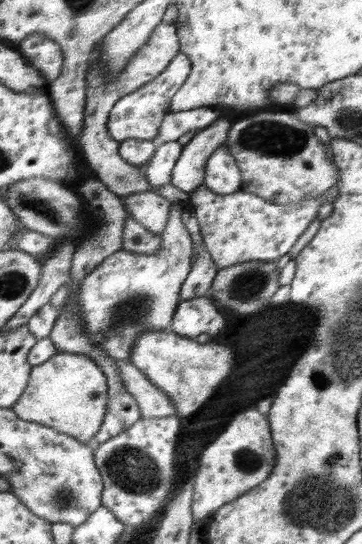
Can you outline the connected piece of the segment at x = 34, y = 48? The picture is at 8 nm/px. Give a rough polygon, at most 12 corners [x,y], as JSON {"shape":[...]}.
{"shape":[[43,34],[17,45],[27,63],[47,79],[63,68],[60,45]]}

